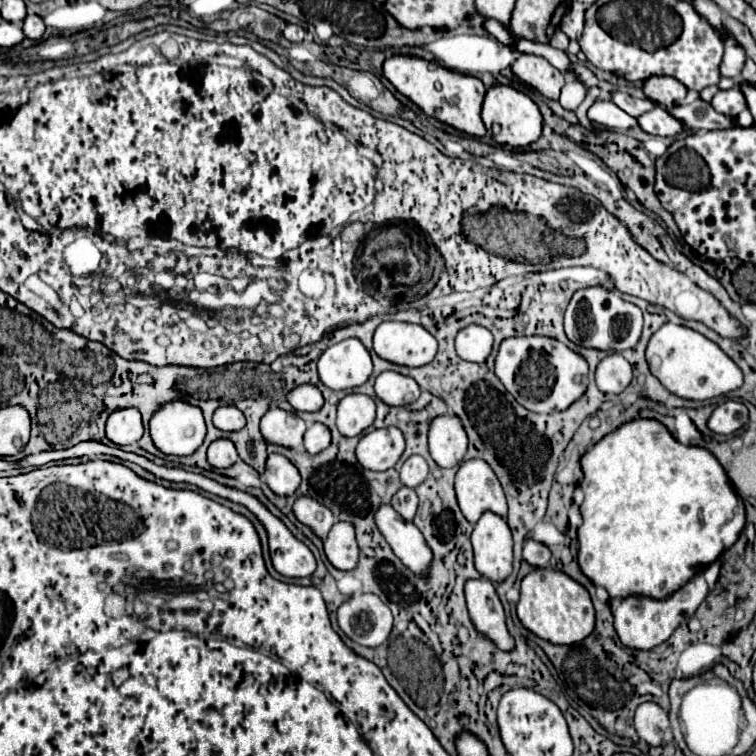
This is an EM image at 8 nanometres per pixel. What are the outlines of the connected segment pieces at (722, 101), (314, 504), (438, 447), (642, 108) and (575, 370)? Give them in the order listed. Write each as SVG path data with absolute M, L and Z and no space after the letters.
M733 86L731 90L719 90L713 100L711 100L711 106L725 114L725 116L731 116L731 118L737 118L737 114L747 108L747 102L743 98L743 92L739 90L739 86Z
M309 496L297 498L293 504L293 512L299 522L309 526L321 538L325 538L329 528L335 524L333 512L329 508L323 508L321 502L317 502L315 498L309 498Z
M441 414L431 420L429 452L431 458L443 468L451 468L463 460L467 452L467 432L459 416Z
M613 92L613 102L615 102L621 110L625 110L627 114L631 114L631 116L635 116L635 118L639 118L643 112L649 112L651 108L655 108L655 102L651 102L649 98L639 100L639 98L633 98L633 96L623 94L623 92Z
M547 336L505 338L495 358L495 374L521 406L541 414L569 408L587 388L585 358Z

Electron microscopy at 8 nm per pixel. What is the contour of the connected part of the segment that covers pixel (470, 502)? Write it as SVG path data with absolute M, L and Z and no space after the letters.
M473 458L459 466L455 476L455 492L459 508L471 524L475 524L485 510L501 516L507 514L503 488L485 460Z

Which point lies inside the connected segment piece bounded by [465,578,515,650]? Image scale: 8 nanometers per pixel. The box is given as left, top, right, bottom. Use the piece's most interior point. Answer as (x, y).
(485, 608)

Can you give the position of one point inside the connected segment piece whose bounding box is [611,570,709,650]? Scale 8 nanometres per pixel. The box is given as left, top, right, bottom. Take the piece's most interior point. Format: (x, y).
(642, 622)

